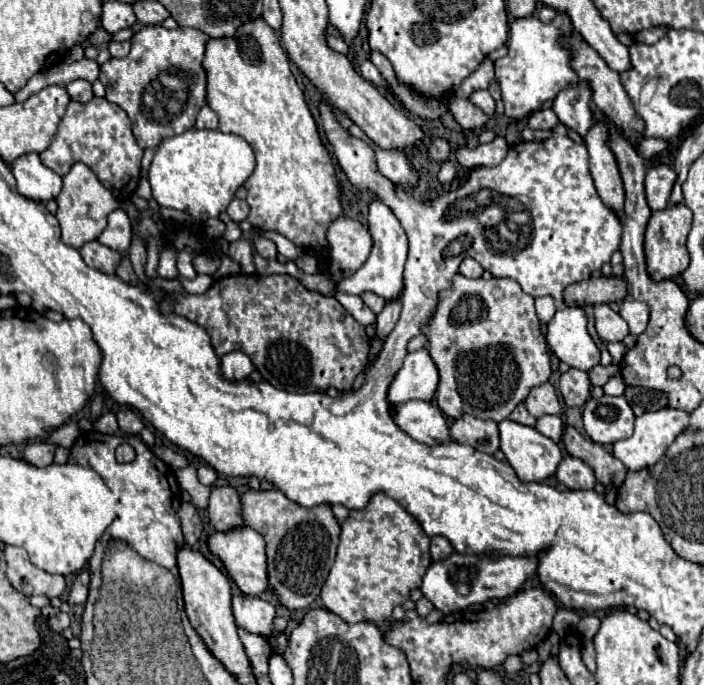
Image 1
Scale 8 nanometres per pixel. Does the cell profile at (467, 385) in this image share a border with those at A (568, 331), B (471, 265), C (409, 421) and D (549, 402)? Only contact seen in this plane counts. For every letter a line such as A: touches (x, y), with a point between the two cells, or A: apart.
A: touches (546, 342)
B: touches (469, 277)
C: touches (441, 410)
D: touches (534, 387)

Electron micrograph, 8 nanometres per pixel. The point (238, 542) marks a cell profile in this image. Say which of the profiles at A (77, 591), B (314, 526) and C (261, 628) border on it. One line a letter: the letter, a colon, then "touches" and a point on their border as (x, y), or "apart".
A: apart
B: touches (264, 550)
C: touches (250, 595)

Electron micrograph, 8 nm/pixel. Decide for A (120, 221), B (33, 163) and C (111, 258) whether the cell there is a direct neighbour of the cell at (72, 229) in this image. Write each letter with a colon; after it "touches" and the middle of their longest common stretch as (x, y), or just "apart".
A: touches (106, 222)
B: touches (61, 188)
C: touches (86, 243)

